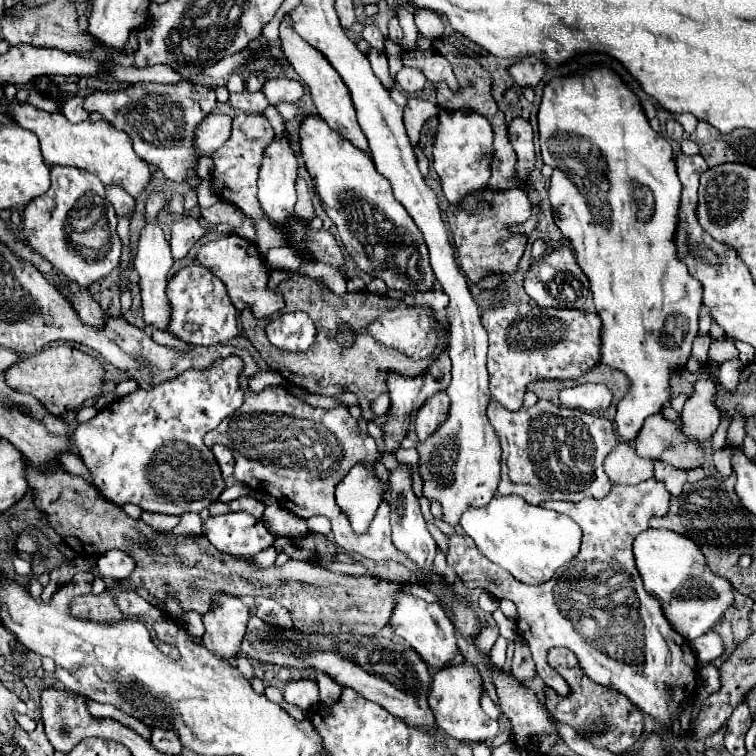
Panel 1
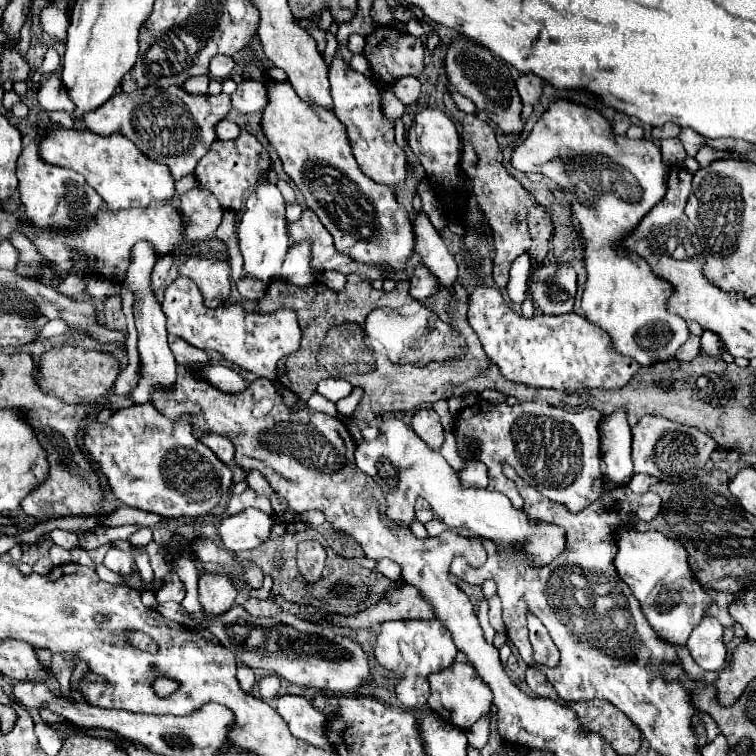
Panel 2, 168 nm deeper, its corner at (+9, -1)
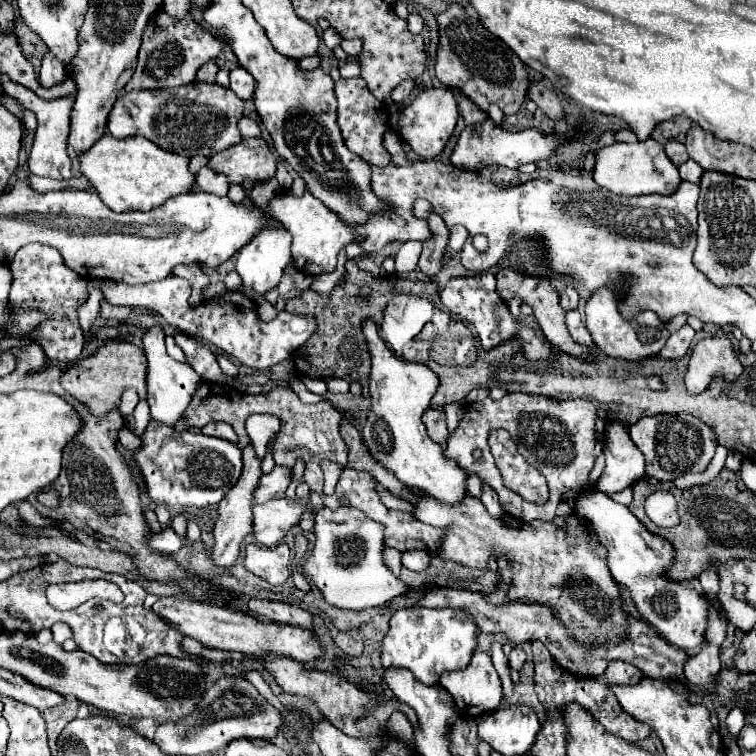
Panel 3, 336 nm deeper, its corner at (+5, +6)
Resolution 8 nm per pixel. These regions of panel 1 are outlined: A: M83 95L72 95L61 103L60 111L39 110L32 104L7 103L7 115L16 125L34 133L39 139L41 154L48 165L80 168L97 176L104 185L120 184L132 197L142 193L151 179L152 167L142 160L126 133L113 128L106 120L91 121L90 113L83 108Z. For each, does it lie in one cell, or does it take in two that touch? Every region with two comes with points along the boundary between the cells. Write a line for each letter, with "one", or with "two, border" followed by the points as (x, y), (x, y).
A: two, border (61, 110), (61, 113), (72, 122), (88, 119)

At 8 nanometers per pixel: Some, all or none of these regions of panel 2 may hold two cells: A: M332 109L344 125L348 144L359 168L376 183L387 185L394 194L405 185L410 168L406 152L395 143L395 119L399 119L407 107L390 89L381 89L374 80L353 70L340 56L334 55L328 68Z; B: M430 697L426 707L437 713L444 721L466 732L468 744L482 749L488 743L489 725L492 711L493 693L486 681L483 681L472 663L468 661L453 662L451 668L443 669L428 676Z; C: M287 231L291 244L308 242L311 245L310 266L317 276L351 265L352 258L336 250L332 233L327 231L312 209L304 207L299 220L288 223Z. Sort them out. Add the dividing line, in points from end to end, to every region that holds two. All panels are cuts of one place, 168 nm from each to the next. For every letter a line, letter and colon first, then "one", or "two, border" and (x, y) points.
A: two, border (381, 89), (379, 94), (383, 113), (393, 122)
B: two, border (491, 711), (482, 716), (466, 732)
C: one

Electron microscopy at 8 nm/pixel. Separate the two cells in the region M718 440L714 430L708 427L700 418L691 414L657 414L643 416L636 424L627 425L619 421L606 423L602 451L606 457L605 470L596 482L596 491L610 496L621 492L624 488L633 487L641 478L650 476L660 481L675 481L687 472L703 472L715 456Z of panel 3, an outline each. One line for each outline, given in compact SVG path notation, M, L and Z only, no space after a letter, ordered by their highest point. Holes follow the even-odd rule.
M686 413L643 416L636 424L628 425L628 433L644 456L646 476L660 481L675 481L687 472L703 472L718 445L714 430L700 418Z
M619 421L606 423L601 452L606 457L606 464L596 482L596 491L614 496L645 477L644 456L631 441L627 424Z

